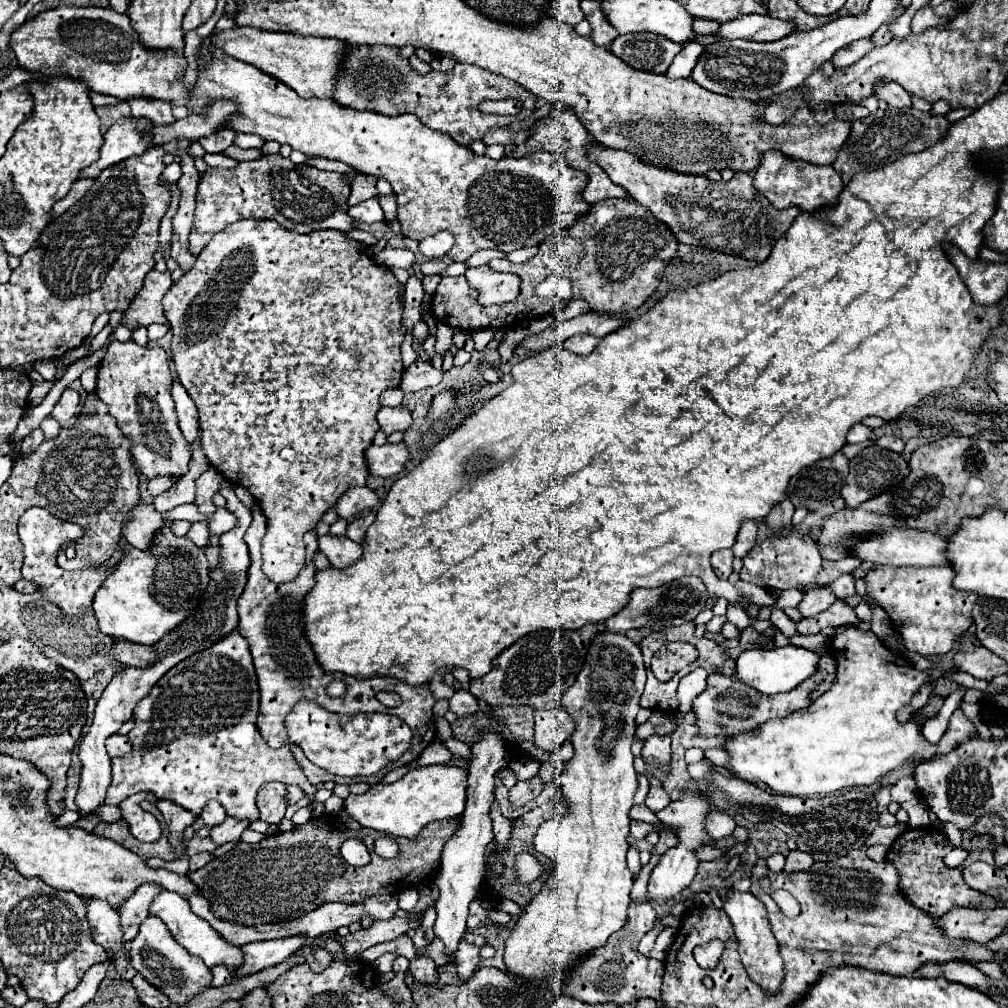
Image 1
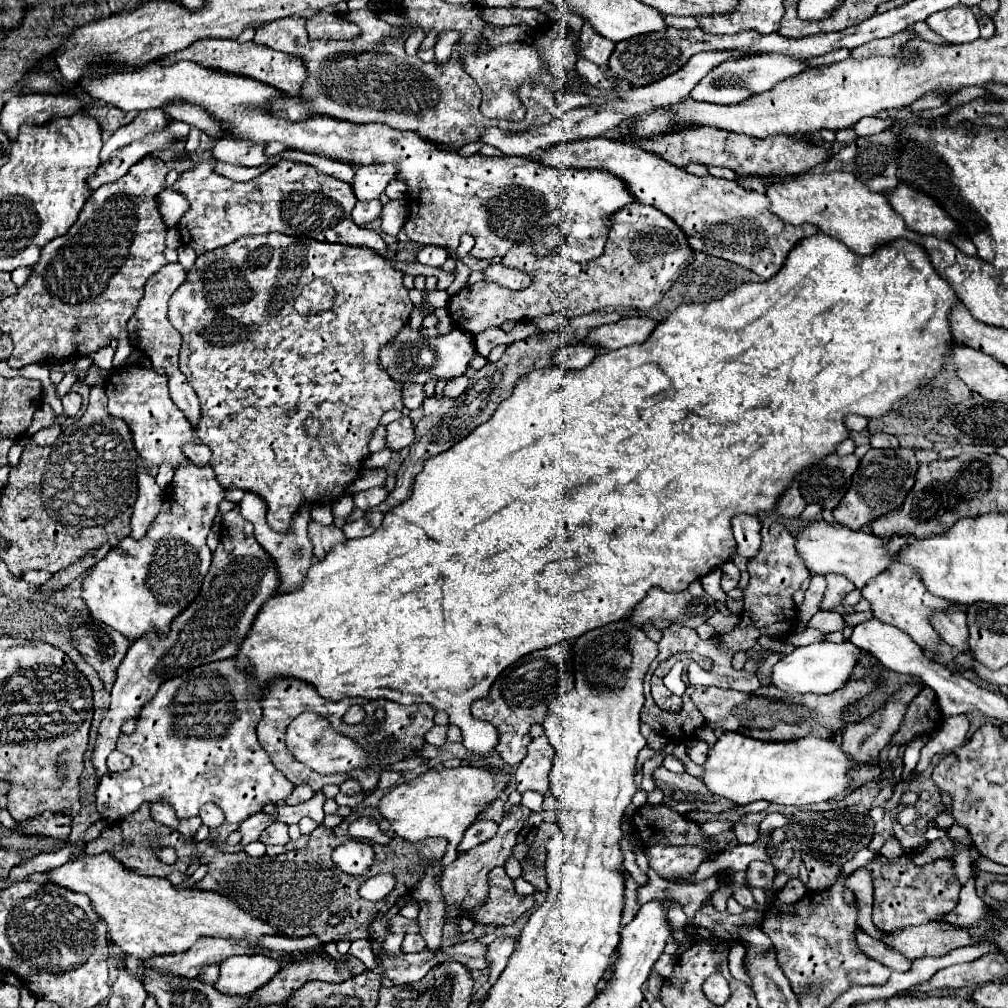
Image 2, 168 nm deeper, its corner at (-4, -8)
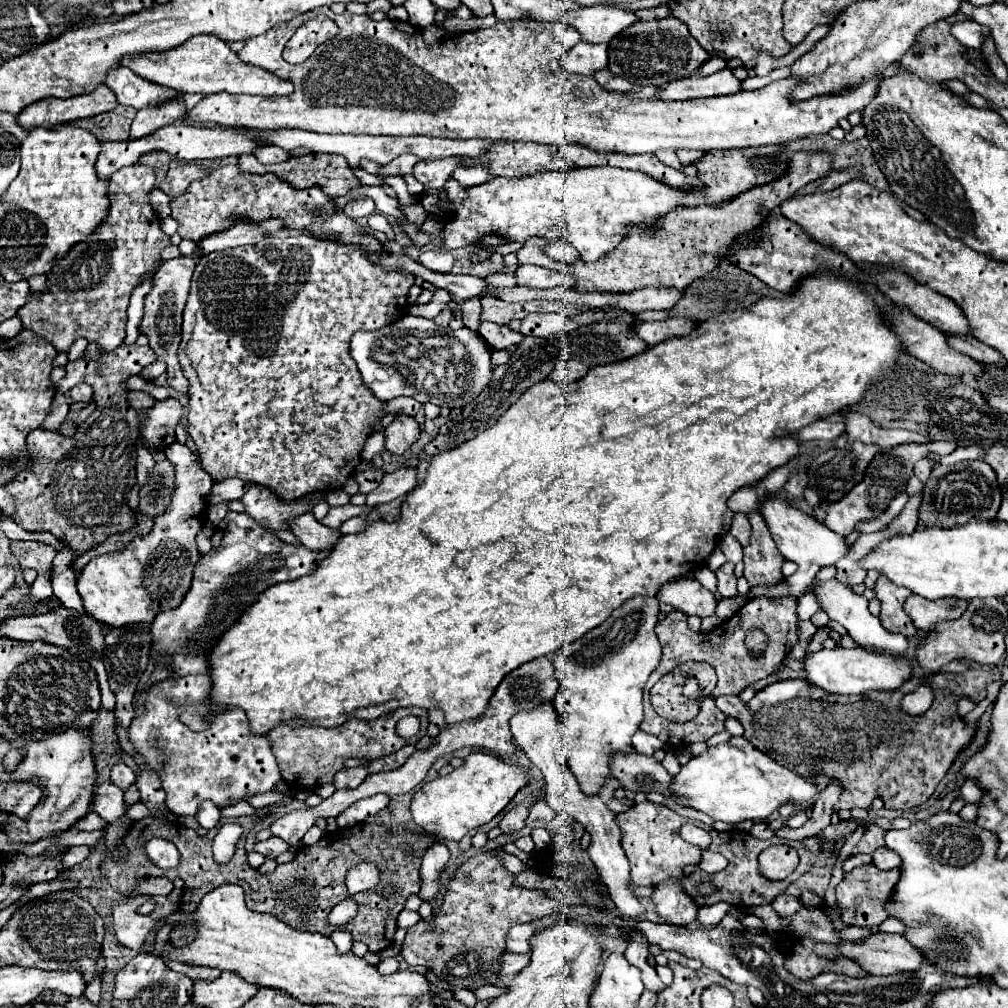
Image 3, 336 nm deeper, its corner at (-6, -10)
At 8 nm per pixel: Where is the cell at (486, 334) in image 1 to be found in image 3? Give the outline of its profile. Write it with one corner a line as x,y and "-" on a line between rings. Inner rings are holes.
483,322
481,328
479,328
479,334
483,336
483,340
493,350
509,348
509,346
519,344
523,340
523,334
521,332
511,330
509,326
497,326
497,324
491,324
491,322

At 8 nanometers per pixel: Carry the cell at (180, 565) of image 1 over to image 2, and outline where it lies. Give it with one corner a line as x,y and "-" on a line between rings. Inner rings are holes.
193,462
179,466
147,536
141,540
125,538
85,576
81,596
91,616
129,640
139,640
153,630
167,636
173,620
199,596
209,572
211,550
205,538
213,526
223,494
225,490
217,482
211,466
195,466

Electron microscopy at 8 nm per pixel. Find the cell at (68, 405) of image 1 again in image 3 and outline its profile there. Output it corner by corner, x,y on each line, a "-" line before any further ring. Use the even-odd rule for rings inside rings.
83,382
83,384
77,384
75,388
71,388
69,394
71,394
73,402
81,402
81,400
89,400
93,396
93,388

